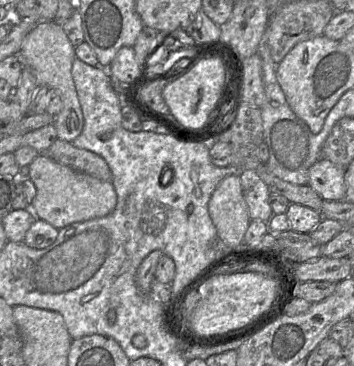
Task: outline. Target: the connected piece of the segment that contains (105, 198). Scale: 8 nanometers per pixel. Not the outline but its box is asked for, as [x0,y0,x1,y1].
[27,153,117,229]

